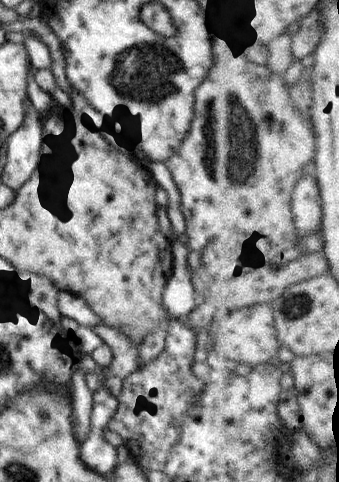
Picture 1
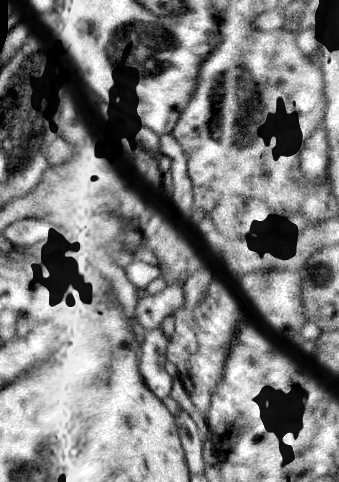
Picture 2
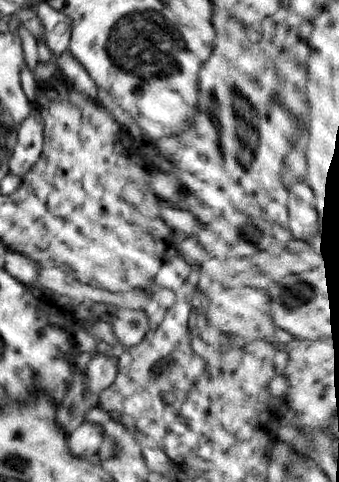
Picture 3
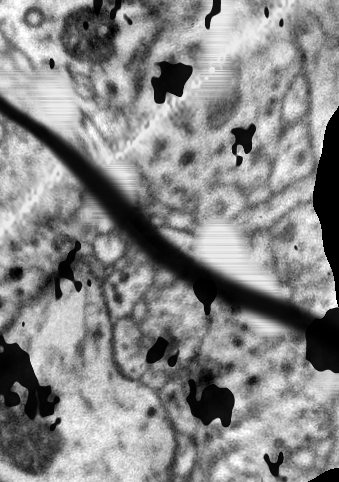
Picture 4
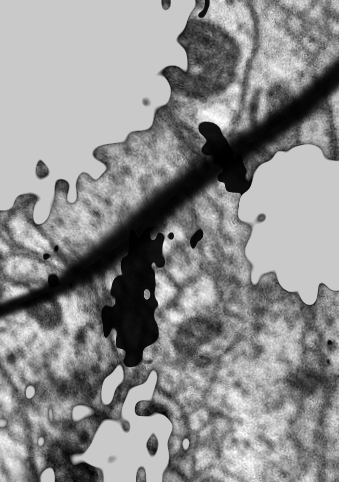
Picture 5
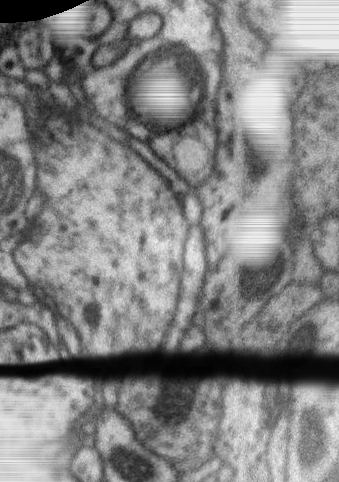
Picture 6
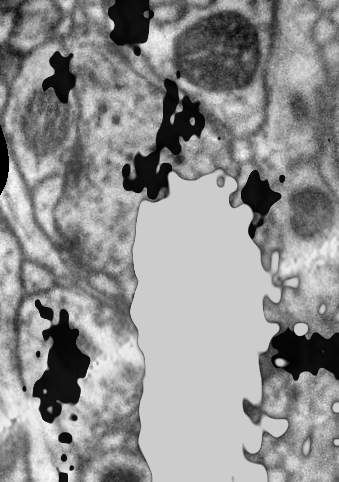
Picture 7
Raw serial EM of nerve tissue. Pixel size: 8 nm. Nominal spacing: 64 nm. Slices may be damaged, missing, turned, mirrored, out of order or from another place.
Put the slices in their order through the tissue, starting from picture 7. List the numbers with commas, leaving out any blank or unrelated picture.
7, 6, 5, 3, 1, 2, 4

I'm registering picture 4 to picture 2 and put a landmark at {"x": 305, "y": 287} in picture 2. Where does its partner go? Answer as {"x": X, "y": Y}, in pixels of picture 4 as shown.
{"x": 269, "y": 251}

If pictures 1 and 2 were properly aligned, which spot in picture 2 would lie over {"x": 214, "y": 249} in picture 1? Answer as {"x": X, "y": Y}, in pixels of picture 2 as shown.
{"x": 220, "y": 205}

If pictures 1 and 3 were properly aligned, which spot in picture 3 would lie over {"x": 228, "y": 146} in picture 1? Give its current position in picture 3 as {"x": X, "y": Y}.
{"x": 234, "y": 135}

